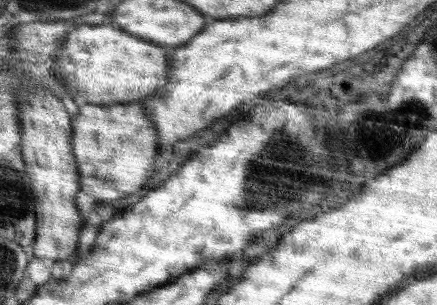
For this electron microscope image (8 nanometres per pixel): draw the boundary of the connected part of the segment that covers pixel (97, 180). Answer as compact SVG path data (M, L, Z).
M137 101L84 104L73 125L73 151L81 171L81 192L102 201L127 200L154 174L159 156L158 131Z

